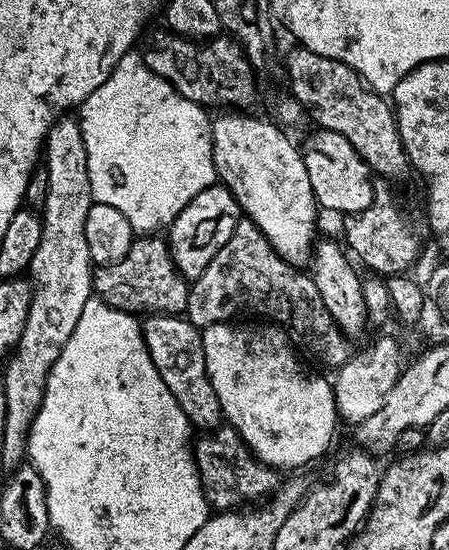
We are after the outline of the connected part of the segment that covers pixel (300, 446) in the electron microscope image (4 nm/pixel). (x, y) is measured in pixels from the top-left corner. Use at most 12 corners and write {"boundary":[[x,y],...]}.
{"boundary":[[278,325],[202,331],[223,420],[277,471],[332,445],[332,382]]}

